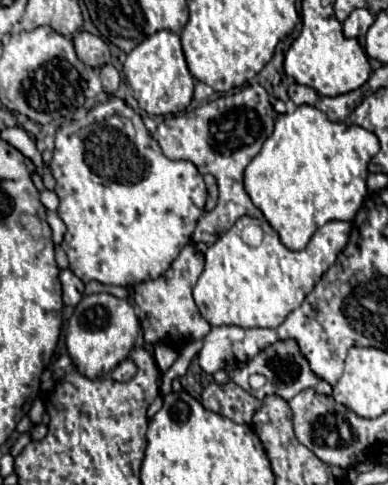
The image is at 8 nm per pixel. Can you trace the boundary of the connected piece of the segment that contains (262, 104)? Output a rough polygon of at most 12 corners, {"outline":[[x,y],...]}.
{"outline":[[259,83],[165,117],[153,137],[169,159],[217,179],[197,223],[217,237],[263,219],[243,169],[273,133]]}

